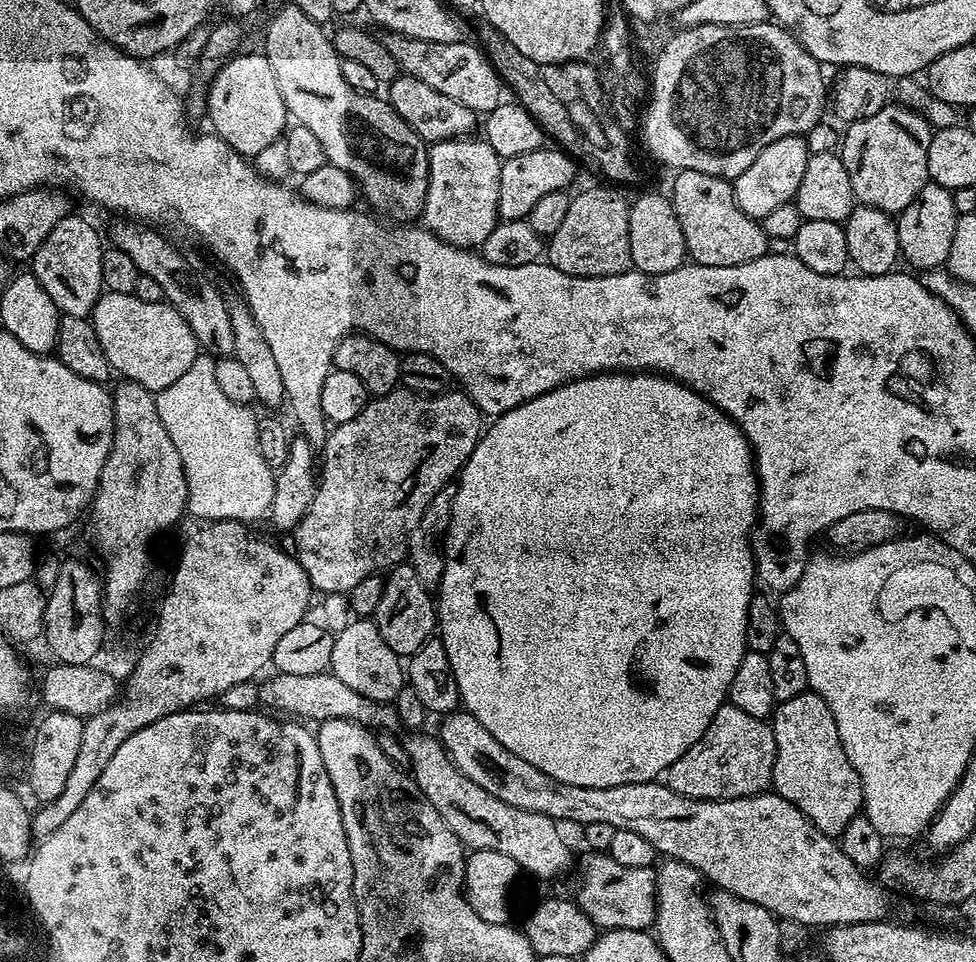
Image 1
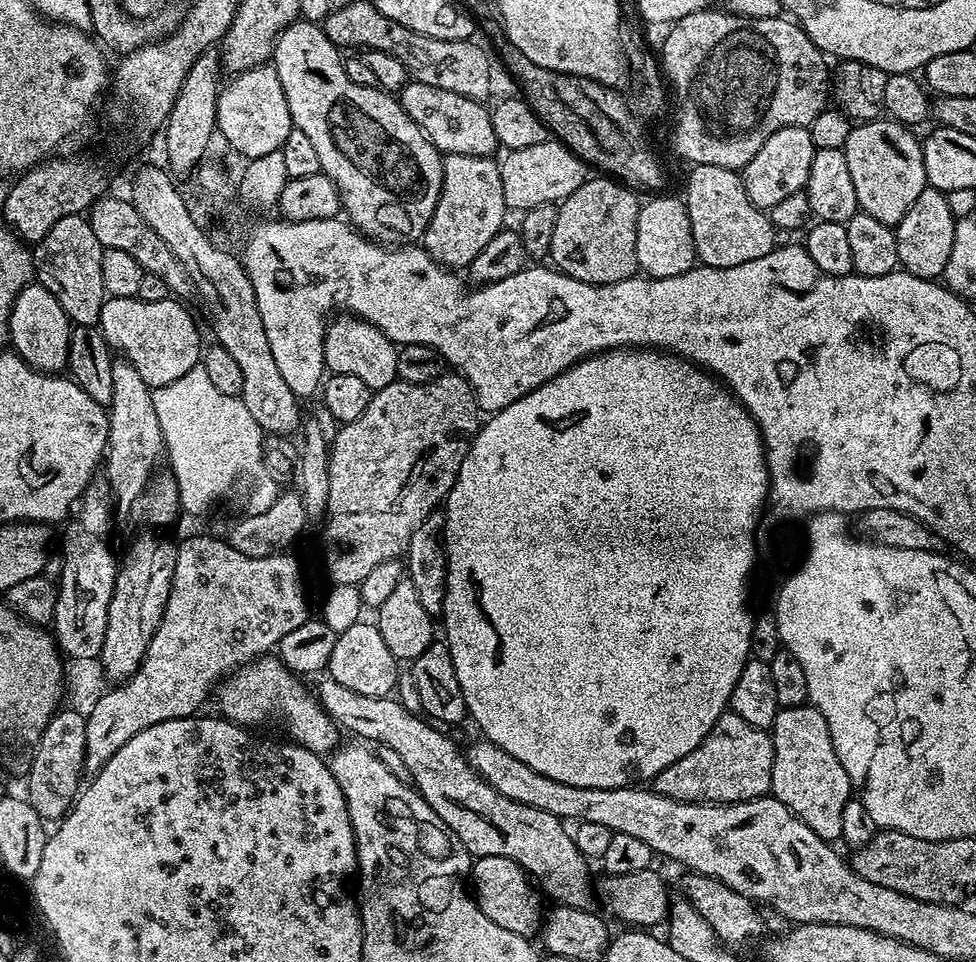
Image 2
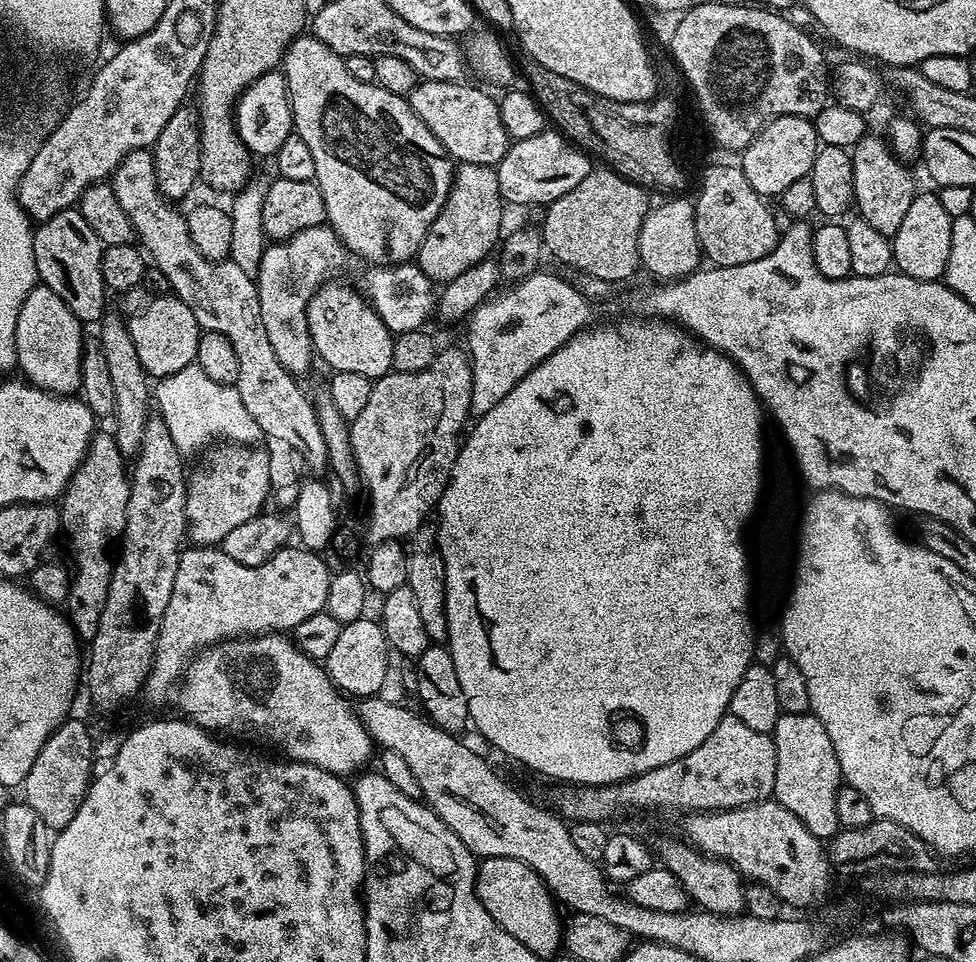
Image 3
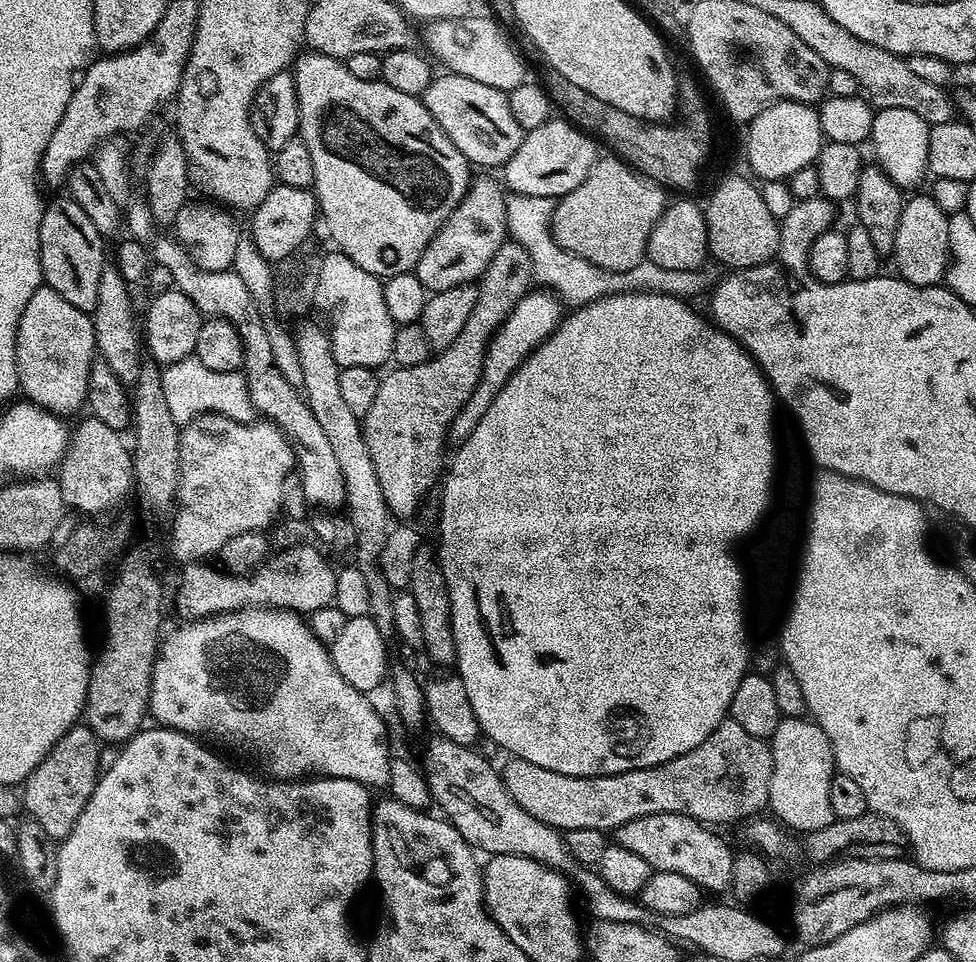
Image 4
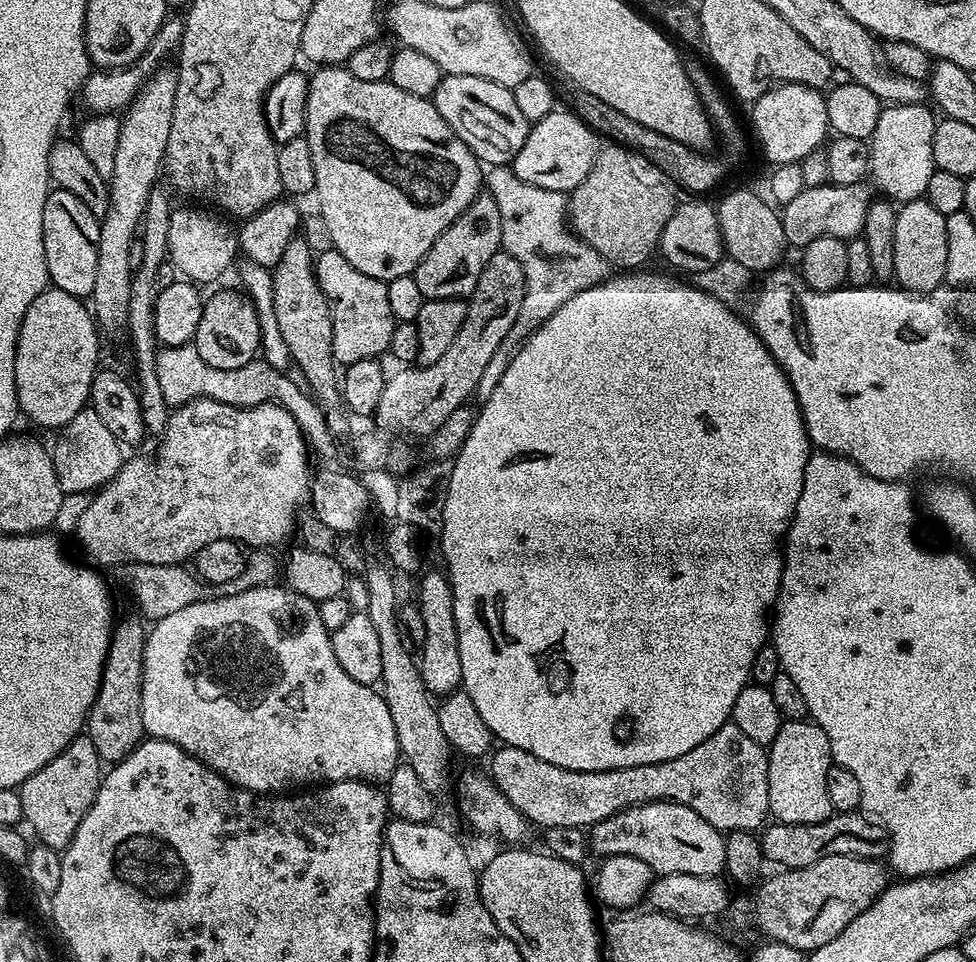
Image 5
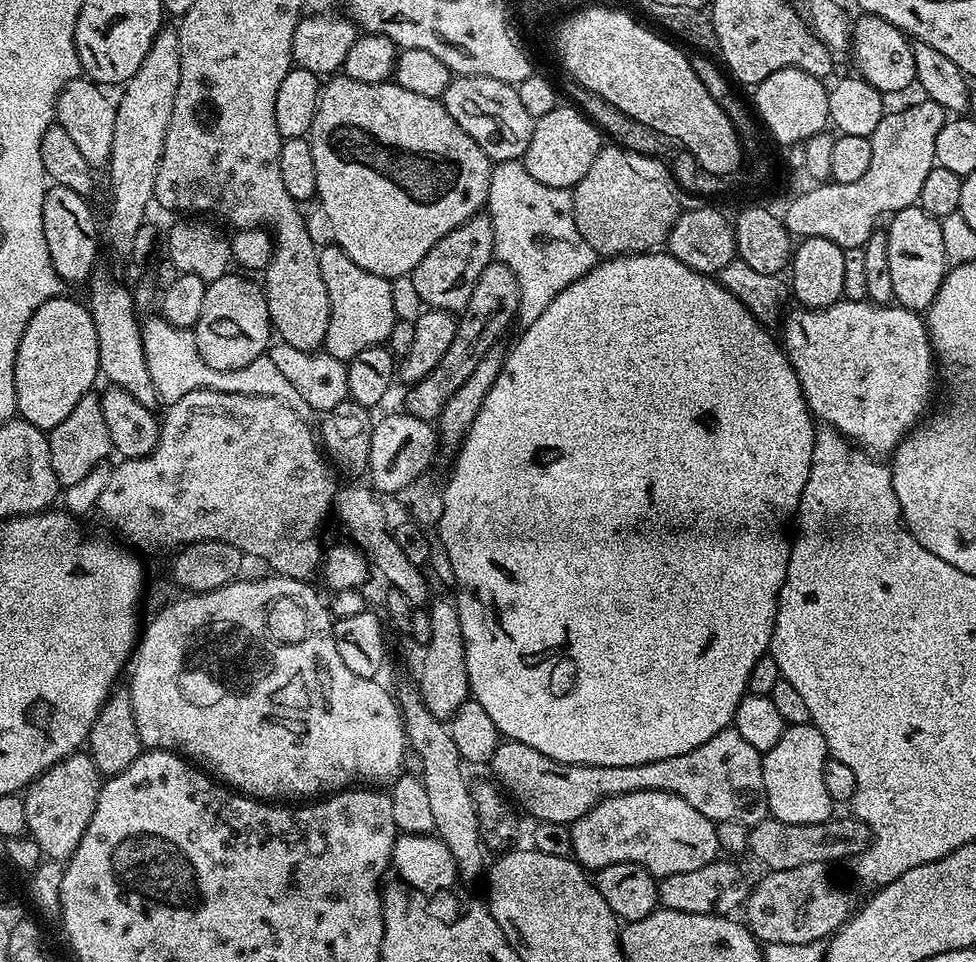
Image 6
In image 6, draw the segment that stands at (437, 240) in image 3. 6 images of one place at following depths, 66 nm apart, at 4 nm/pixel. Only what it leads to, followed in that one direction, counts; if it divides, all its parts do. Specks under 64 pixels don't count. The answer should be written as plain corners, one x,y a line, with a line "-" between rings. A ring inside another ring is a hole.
477,214
462,222
462,226
450,230
446,238
438,238
438,242
430,246
430,254
426,254
426,258
414,266
410,279
414,282
414,290
418,290
421,305
459,314
463,312
466,302
470,302
470,294
474,294
474,282
478,282
478,274
482,274
482,270
486,270
493,260
492,220
487,214

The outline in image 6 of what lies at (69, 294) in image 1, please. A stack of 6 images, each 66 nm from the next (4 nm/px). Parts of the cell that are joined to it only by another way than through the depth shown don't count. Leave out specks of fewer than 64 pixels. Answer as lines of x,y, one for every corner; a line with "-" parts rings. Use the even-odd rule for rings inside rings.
52,184
45,191
42,202
42,234
46,234
46,246
50,250
50,262
54,262
54,270
60,275
61,281
84,280
91,277
96,264
96,251
102,248
102,240
98,235
98,224
96,228
96,216
92,213
89,201
61,184

